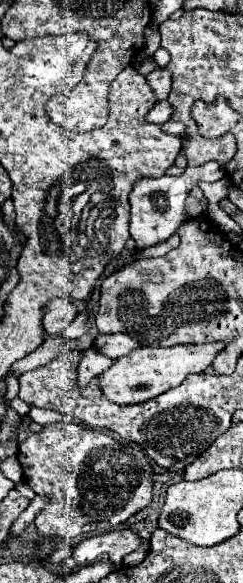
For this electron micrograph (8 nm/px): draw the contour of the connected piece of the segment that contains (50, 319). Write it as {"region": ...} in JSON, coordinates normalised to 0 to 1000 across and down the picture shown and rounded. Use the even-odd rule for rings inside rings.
{"region":[[[222,509],[206,513],[206,520],[181,527],[181,564],[198,575],[247,575],[280,554],[305,551],[305,544],[321,540],[321,530],[305,527],[305,520],[288,513],[263,509]]]}

